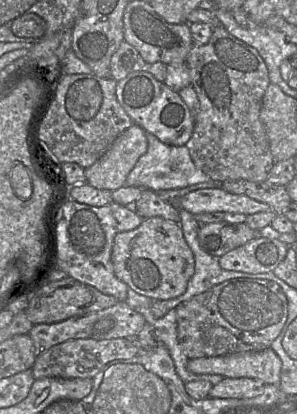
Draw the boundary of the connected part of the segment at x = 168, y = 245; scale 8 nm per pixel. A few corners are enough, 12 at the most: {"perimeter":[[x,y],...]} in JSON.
{"perimeter":[[145,218],[118,233],[115,275],[157,300],[195,270],[178,222]]}

